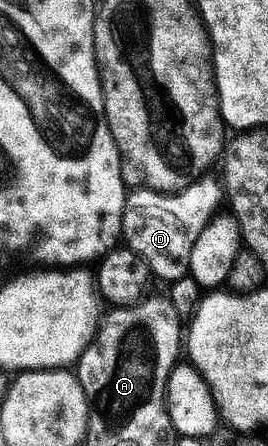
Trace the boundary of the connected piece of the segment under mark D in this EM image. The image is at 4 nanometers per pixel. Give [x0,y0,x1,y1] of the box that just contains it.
[122,173,224,281]

